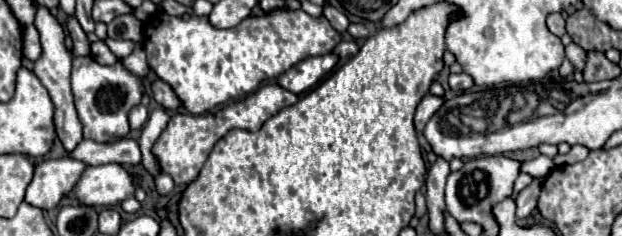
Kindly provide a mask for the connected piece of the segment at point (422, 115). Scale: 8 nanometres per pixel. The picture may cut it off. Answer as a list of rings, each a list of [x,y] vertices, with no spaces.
[[[427,94],[427,96],[419,102],[417,112],[415,112],[415,130],[417,130],[417,134],[423,132],[427,120],[441,108],[441,104],[443,104],[443,98],[437,98],[437,96],[433,96],[433,94]]]

